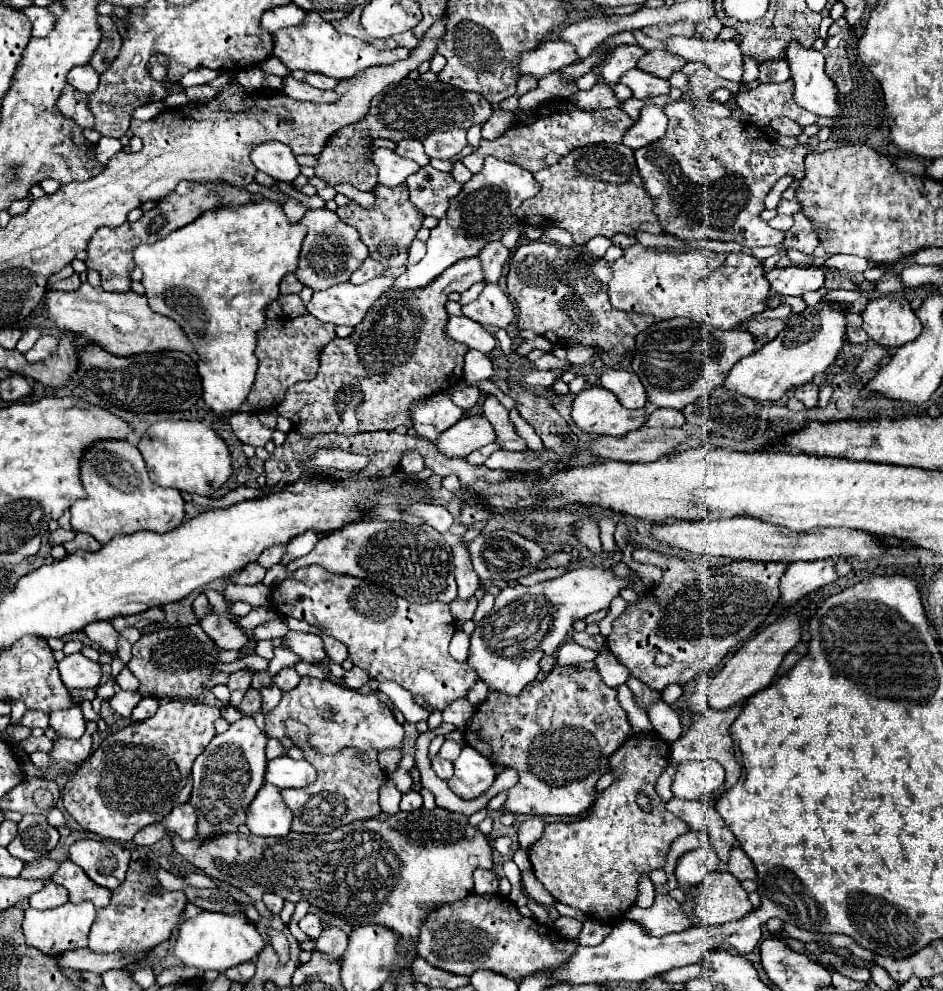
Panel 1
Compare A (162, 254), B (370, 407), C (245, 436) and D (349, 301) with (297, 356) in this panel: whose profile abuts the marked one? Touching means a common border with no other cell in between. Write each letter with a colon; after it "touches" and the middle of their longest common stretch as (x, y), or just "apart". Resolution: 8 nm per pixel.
A: touches (256, 368)
B: touches (309, 379)
C: touches (246, 411)
D: touches (319, 319)

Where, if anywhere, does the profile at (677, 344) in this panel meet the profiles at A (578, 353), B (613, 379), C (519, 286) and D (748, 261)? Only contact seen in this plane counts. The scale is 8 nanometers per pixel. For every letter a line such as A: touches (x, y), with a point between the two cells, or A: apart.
A: apart
B: touches (640, 383)
C: touches (639, 333)
D: touches (698, 322)

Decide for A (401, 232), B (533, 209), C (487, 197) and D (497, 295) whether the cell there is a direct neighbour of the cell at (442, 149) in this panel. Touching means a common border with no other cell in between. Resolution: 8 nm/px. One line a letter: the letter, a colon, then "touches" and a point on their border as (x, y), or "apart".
A: apart
B: apart
C: apart
D: apart

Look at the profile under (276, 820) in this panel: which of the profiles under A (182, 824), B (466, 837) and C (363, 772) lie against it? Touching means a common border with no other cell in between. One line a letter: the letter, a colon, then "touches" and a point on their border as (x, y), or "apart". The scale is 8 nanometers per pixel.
A: apart
B: touches (270, 835)
C: touches (287, 808)

